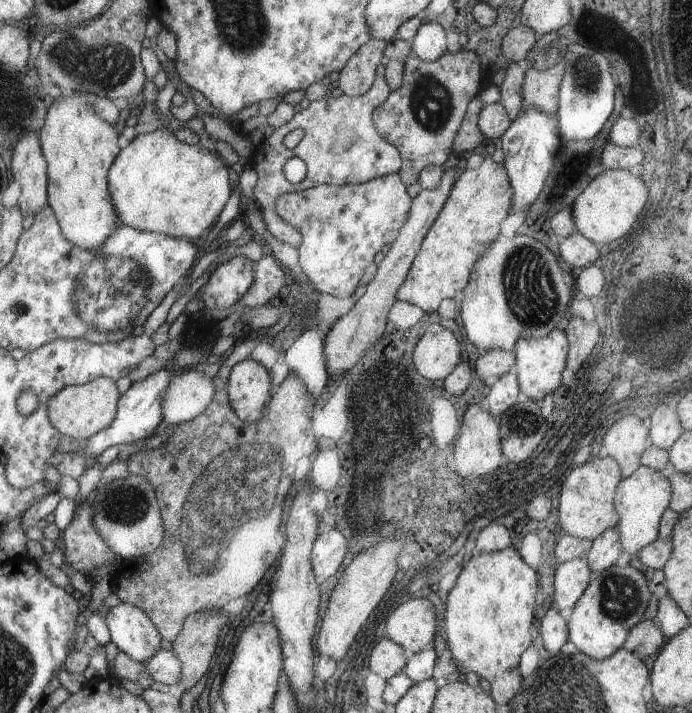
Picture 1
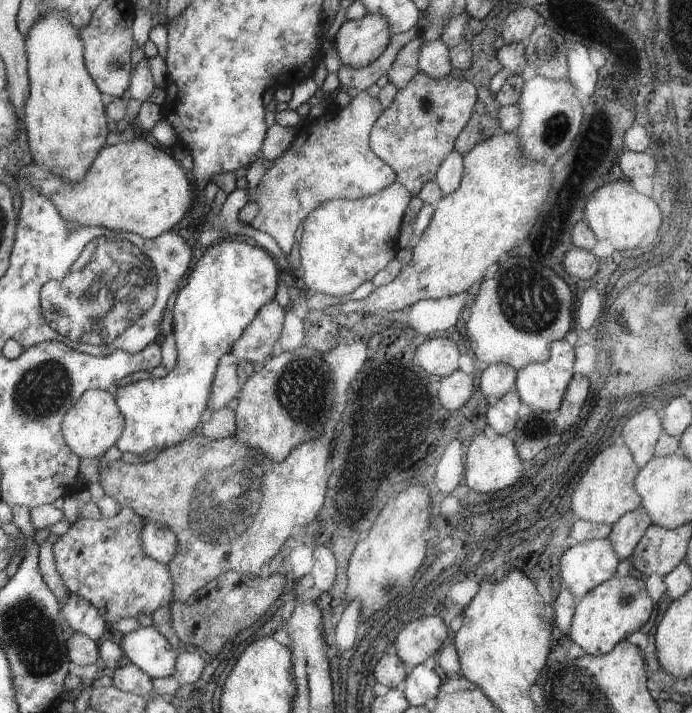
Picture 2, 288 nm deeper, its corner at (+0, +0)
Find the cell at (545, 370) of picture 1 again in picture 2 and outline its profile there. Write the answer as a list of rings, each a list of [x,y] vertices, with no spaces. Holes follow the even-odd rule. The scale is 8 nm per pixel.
[[[565,338],[553,344],[551,348],[551,360],[549,362],[533,362],[527,368],[519,370],[519,378],[517,378],[517,392],[523,400],[523,404],[527,404],[533,412],[559,412],[565,400],[565,392],[575,376],[575,368],[573,368],[573,344]]]

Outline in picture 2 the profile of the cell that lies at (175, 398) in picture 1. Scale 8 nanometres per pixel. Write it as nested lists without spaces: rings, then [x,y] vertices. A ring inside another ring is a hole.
[[[233,352],[221,360],[209,402],[211,412],[225,408],[239,392],[243,392],[243,386],[239,384],[239,376],[237,376],[237,360],[239,358]]]

